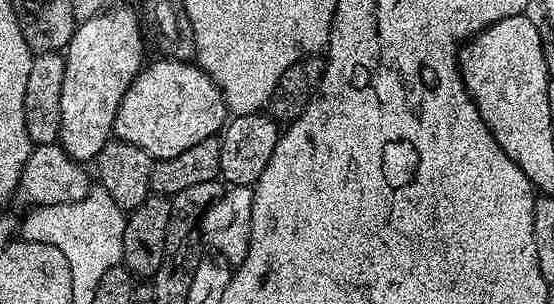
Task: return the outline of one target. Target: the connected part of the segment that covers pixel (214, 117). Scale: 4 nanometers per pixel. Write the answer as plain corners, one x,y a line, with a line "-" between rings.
156,58
148,63
143,71
135,77
135,81
125,90
125,98
121,98
121,106
117,106
114,139
124,140
151,156
152,161
165,158
177,158
189,146
197,146
197,142
205,142
205,138
219,136
222,133
229,113
223,92
209,78
205,69
198,63

